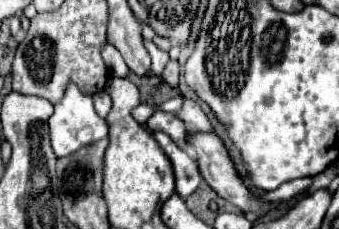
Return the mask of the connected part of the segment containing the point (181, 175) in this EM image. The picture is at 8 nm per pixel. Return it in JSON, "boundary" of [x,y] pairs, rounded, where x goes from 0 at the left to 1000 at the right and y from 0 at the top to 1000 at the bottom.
{"boundary":[[[448,576],[460,620],[478,638],[478,655],[490,664],[490,681],[501,690],[507,725],[513,725],[513,760],[519,760],[519,847],[531,865],[555,865],[596,795],[596,769],[584,751],[584,716],[572,716],[572,690],[560,672],[549,672],[543,655],[531,655],[513,611],[501,611],[501,594],[490,594],[484,576]]]}

